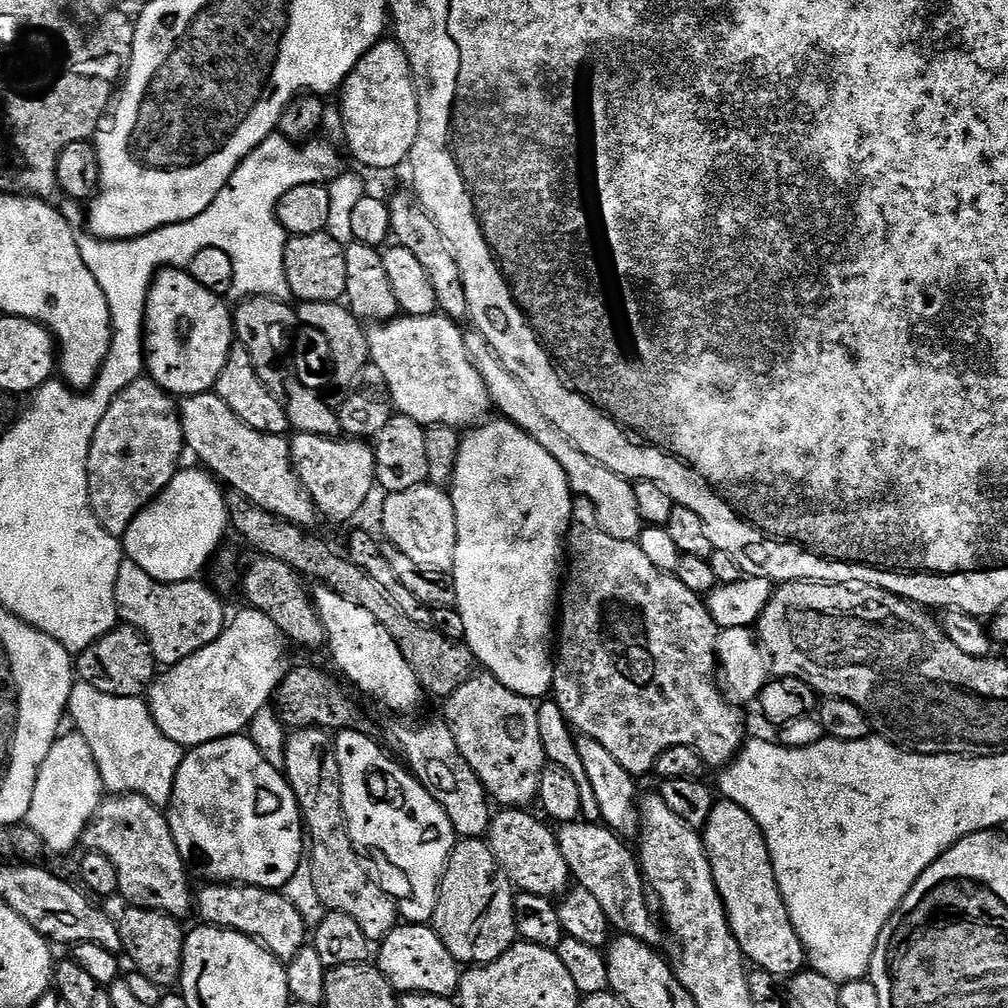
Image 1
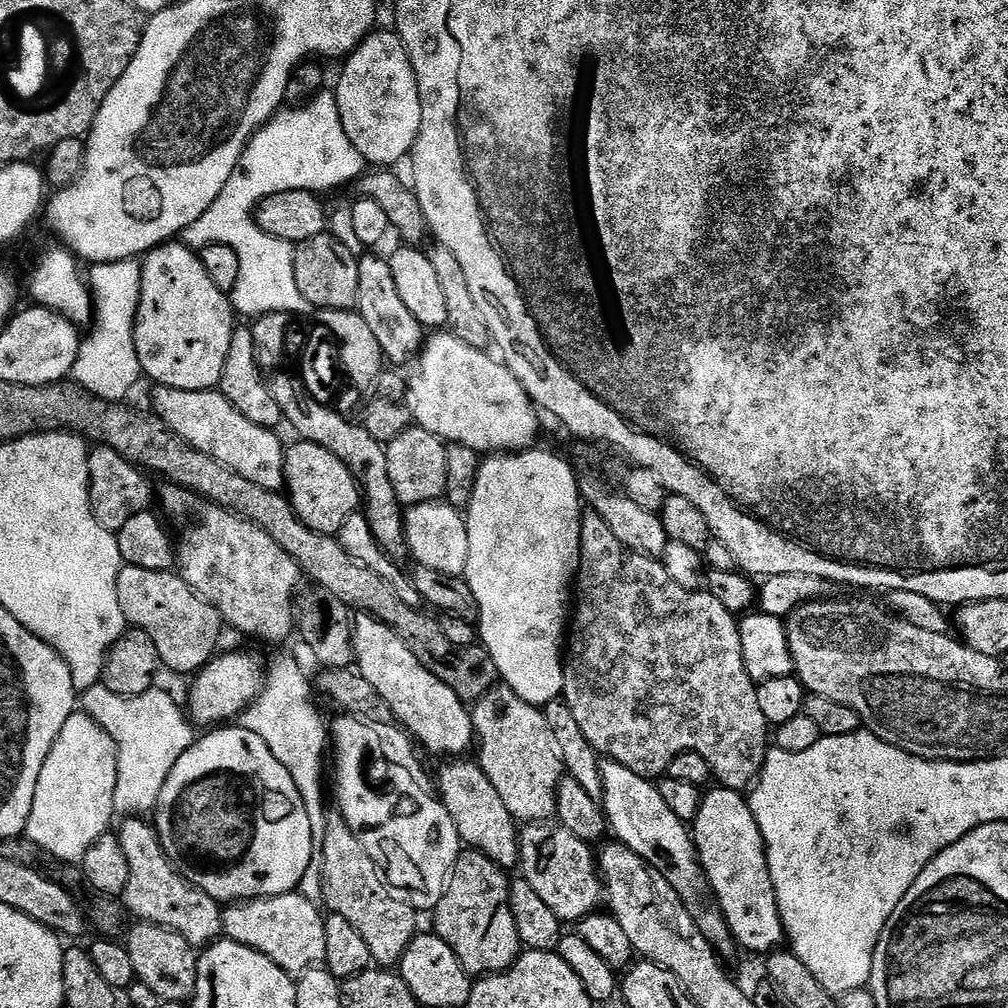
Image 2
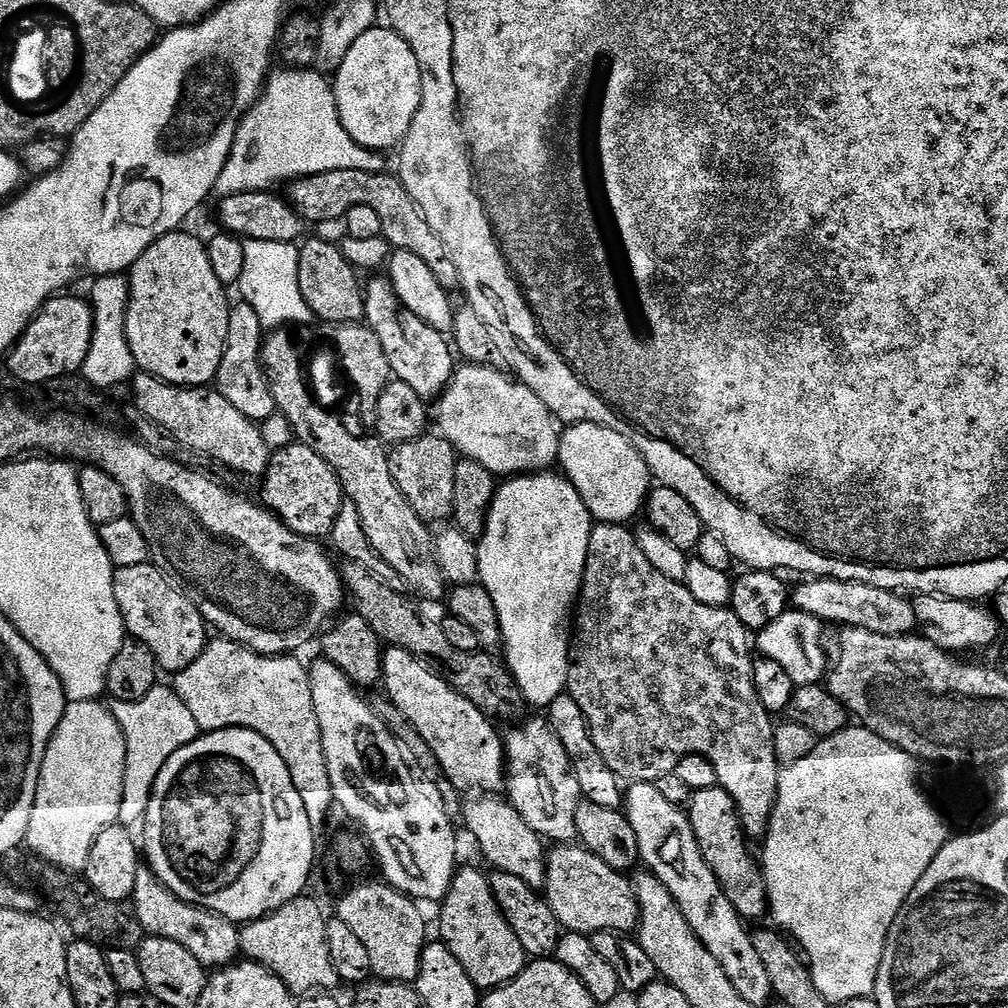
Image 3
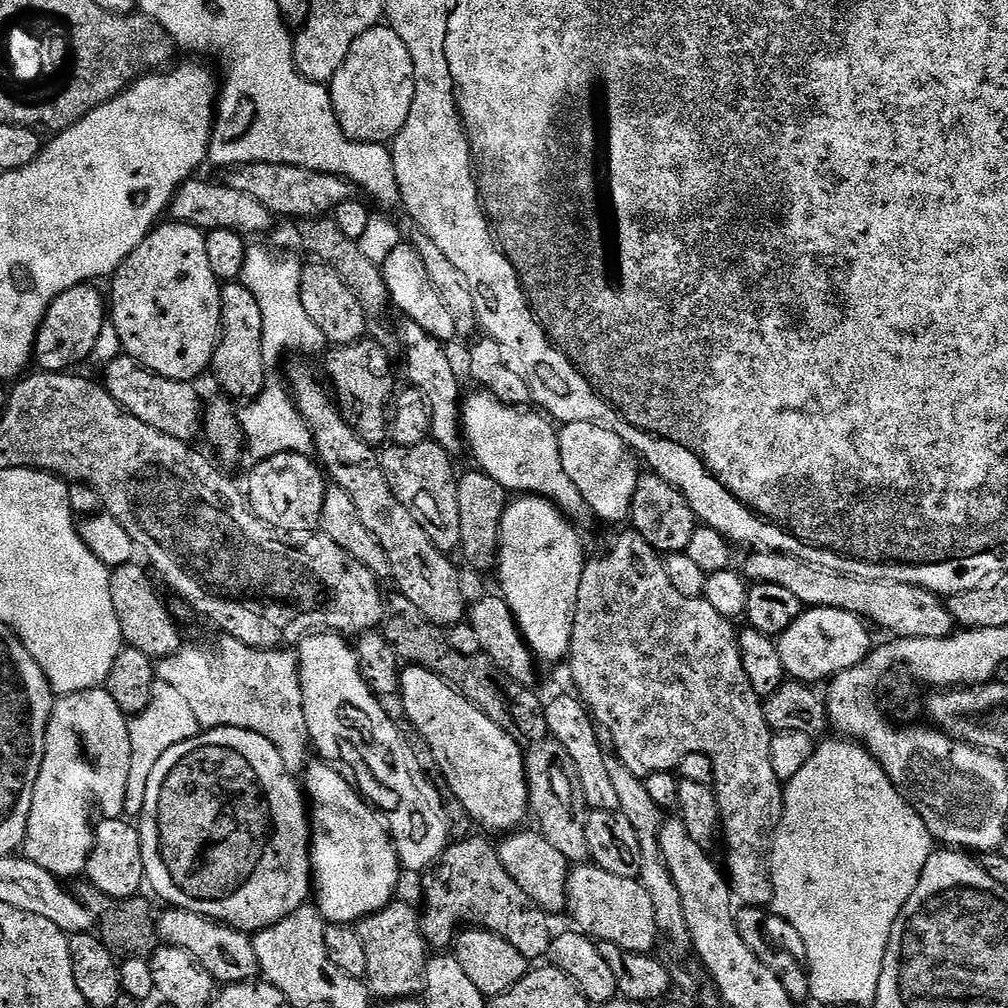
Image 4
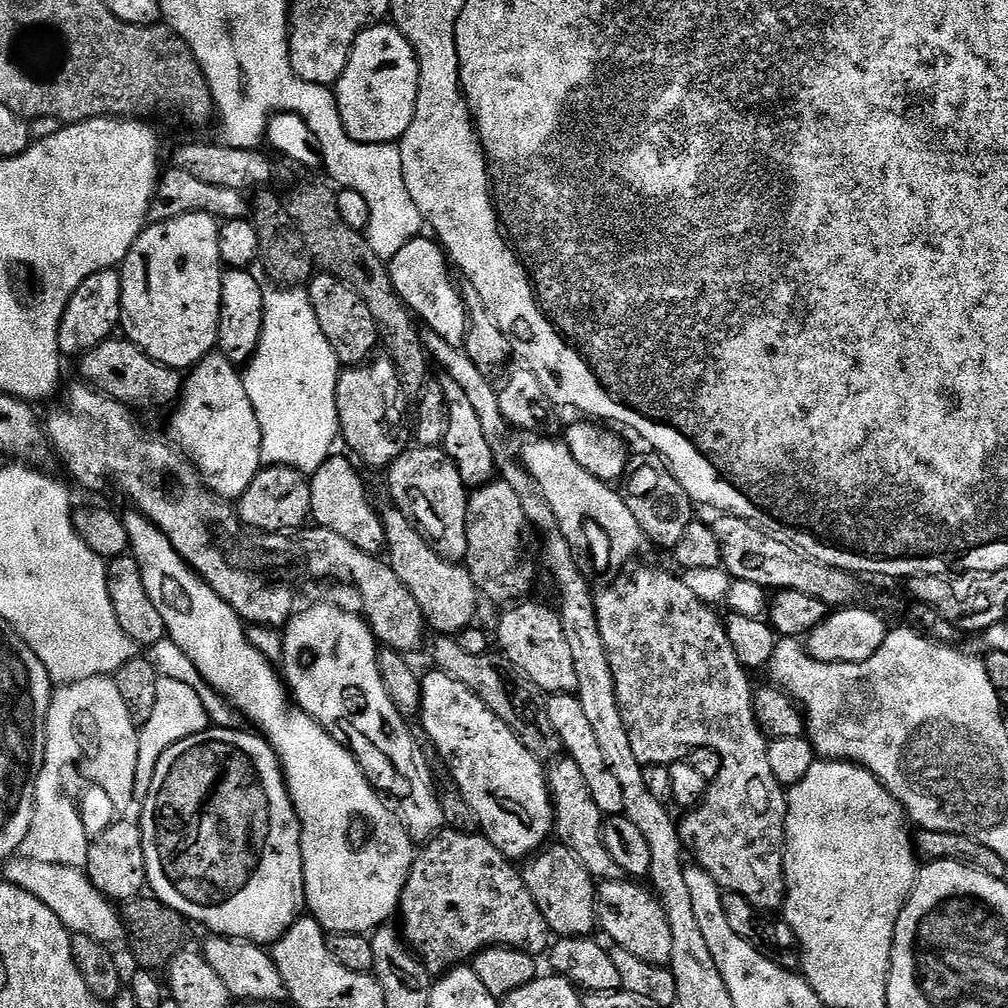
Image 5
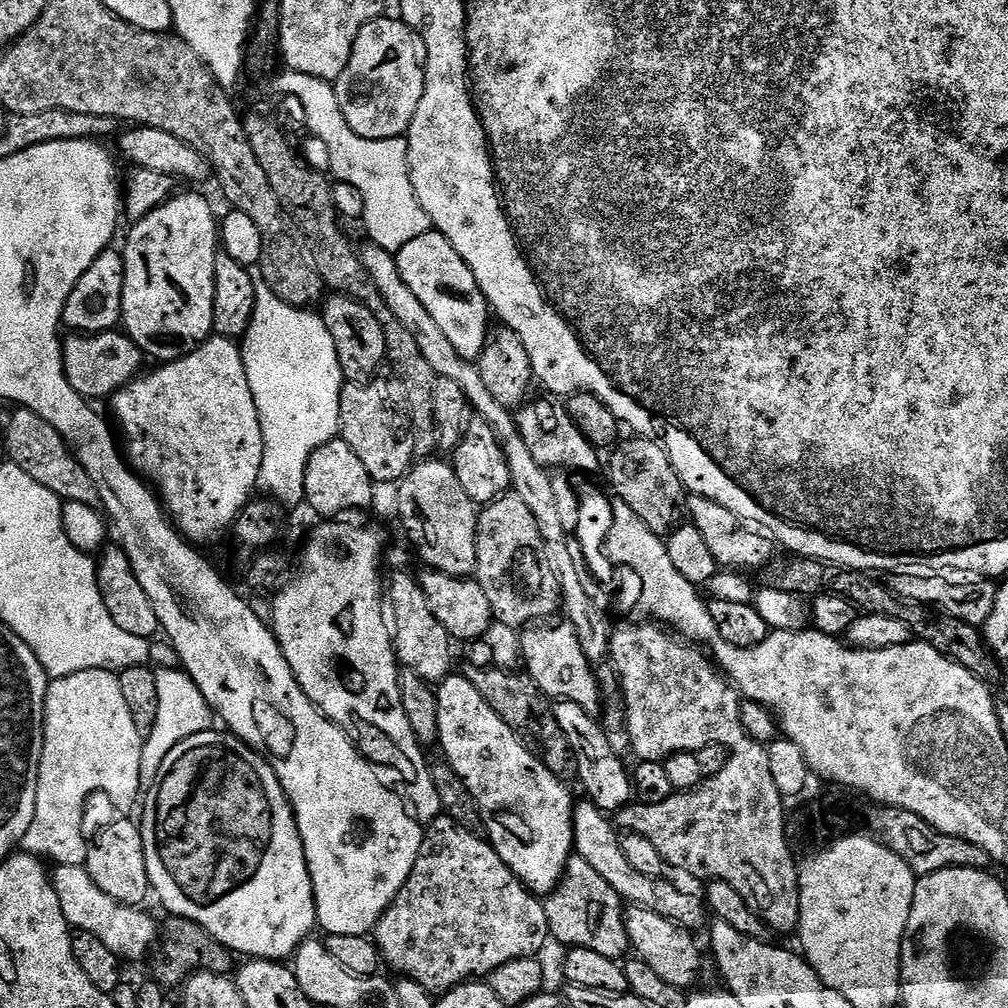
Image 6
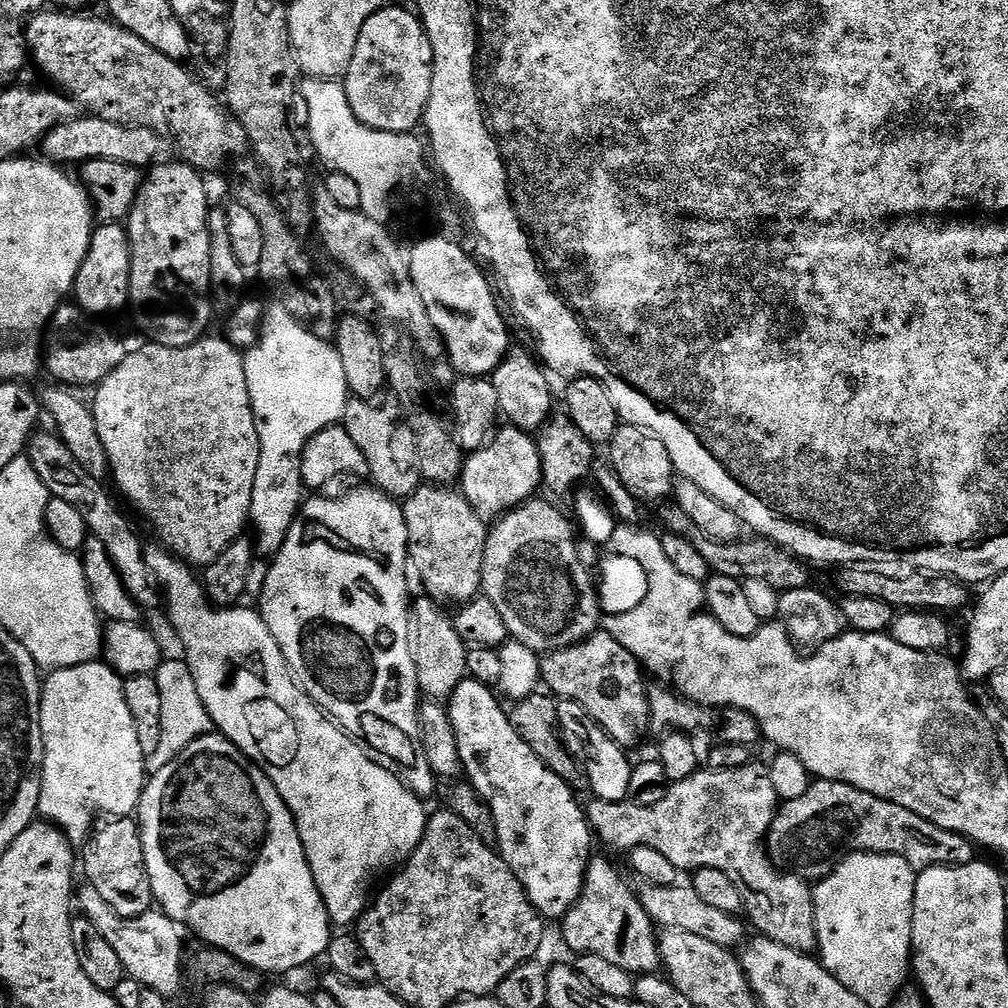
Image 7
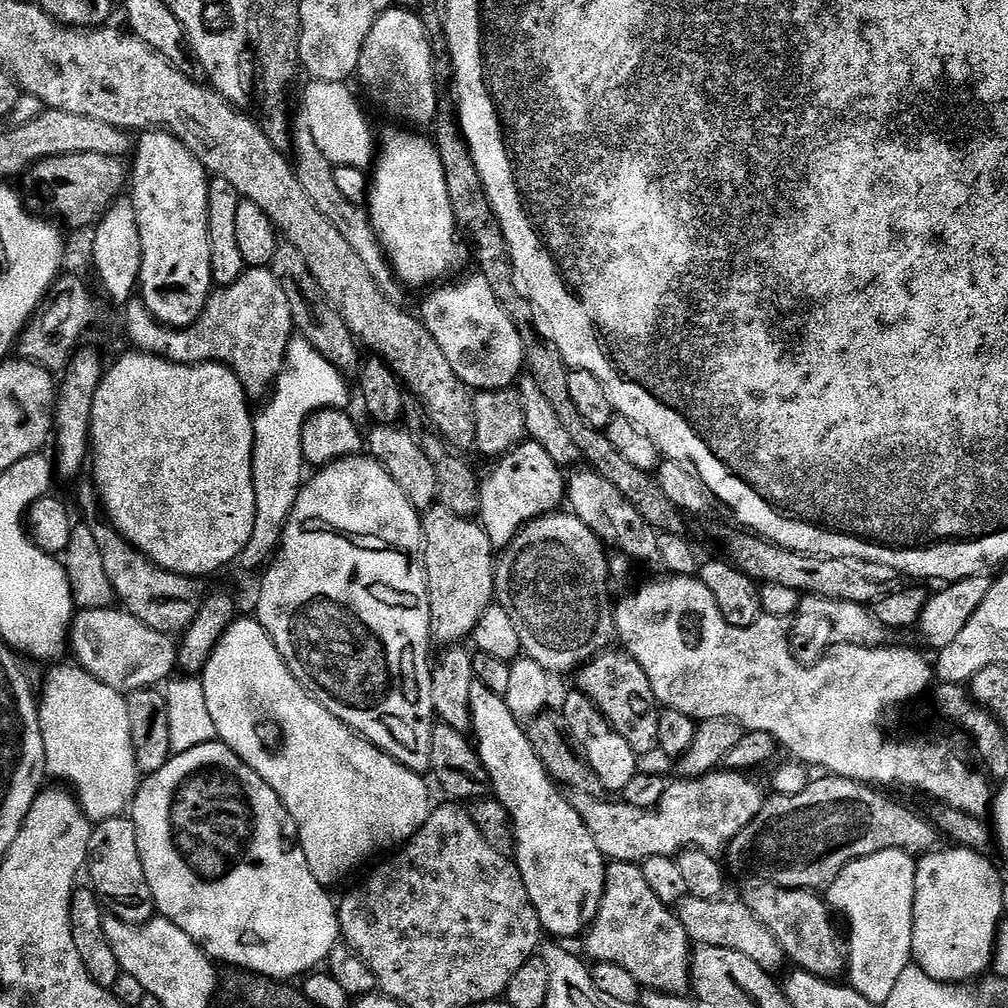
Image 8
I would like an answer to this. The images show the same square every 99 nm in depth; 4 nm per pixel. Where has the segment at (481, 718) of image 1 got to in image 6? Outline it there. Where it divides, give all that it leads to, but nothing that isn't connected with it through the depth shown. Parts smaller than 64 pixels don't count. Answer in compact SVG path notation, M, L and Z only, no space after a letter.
M584 798L581 801L581 804L579 801L572 809L572 846L575 855L586 858L590 867L629 905L654 910L654 914L662 914L662 918L674 922L680 928L697 930L696 928L702 927L704 916L706 917L705 901L683 892L678 885L671 884L668 878L646 878L646 874L634 870L634 866L626 862L626 854L622 854L621 833L614 827L613 821L598 806L594 806L591 800Z

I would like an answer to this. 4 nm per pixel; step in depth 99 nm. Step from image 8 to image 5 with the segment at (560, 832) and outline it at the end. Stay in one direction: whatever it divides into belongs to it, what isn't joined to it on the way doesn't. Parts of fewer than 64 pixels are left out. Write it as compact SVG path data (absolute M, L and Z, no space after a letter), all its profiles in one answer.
M432 670L432 673L430 673L429 676L425 675L423 679L421 679L420 685L422 686L422 706L420 707L418 722L425 728L426 733L429 735L429 742L433 743L437 748L437 754L441 756L448 773L454 778L454 782L462 794L462 798L466 798L470 810L474 810L479 831L510 861L524 862L537 855L537 853L553 839L554 829L556 827L556 815L552 809L552 796L548 792L548 778L545 765L540 765L539 758L536 757L514 733L512 733L515 732L513 725L502 722L502 718L498 718L494 715L486 706L486 702L482 702L482 698L478 698L470 689L466 686L462 686L462 682L450 678L445 672Z

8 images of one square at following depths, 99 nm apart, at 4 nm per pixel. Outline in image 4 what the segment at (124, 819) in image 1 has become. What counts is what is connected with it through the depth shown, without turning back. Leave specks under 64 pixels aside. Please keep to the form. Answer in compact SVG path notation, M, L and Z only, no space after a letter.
M168 906L163 910L165 912L156 920L161 941L169 948L181 948L194 954L194 958L198 958L198 962L202 962L202 966L206 966L221 985L246 984L260 976L258 958L249 933L225 926L218 920L208 920L202 914L194 914L185 908Z

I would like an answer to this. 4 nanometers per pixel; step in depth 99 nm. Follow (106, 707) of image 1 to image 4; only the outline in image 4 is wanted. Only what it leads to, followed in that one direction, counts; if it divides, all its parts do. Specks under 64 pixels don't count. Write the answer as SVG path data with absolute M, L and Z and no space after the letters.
M157 680L154 694L150 698L150 706L142 710L142 714L131 717L128 721L130 734L130 778L126 778L126 802L124 816L138 818L142 814L142 806L146 806L146 786L150 783L150 773L154 765L170 746L178 746L178 742L186 742L199 736L202 729L198 718L190 711L190 706L166 682Z

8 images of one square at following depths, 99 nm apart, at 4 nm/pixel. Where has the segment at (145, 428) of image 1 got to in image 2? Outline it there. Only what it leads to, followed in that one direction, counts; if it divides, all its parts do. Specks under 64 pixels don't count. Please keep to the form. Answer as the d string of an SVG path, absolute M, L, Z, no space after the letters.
M96 446L88 453L88 493L92 503L92 513L102 526L102 530L110 530L118 533L134 514L142 514L149 511L151 502L154 500L154 488L141 469L132 464L122 454L118 454L113 448Z

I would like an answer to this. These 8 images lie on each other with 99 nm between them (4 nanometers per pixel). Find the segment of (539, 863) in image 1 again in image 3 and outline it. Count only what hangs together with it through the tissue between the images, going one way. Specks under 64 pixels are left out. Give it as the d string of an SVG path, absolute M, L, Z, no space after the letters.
M560 842L546 856L546 878L543 895L548 901L550 910L554 910L554 918L558 918L564 932L581 932L591 936L594 932L618 932L632 934L637 931L640 922L640 907L636 901L636 889L627 875L602 862L598 854L576 842Z

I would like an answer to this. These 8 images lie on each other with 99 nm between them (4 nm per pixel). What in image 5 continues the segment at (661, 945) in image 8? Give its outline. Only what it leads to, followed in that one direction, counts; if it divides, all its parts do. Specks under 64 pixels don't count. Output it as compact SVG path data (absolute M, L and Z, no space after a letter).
M553 843L551 846L545 847L539 854L531 857L523 865L522 875L524 884L530 890L538 910L542 910L542 918L546 918L549 929L557 937L591 937L597 931L597 881L565 844Z

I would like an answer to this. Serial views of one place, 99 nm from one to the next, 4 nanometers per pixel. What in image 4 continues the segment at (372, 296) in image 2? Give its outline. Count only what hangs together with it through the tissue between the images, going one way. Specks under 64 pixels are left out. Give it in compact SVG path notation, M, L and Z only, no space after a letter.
M405 319L399 325L402 361L408 367L408 381L428 399L428 408L432 411L431 439L440 444L449 454L464 452L466 441L462 435L462 395L460 380L456 377L456 368L448 357L445 341L434 338L422 330L412 320Z

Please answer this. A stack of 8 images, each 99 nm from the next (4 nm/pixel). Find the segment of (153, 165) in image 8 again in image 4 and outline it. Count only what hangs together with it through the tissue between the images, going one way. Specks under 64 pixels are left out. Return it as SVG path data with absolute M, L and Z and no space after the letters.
M167 223L153 228L112 273L110 323L118 330L123 355L134 358L142 367L157 372L162 378L192 382L197 379L195 376L209 371L212 355L220 342L222 282L214 274L206 254L207 235L192 224Z

